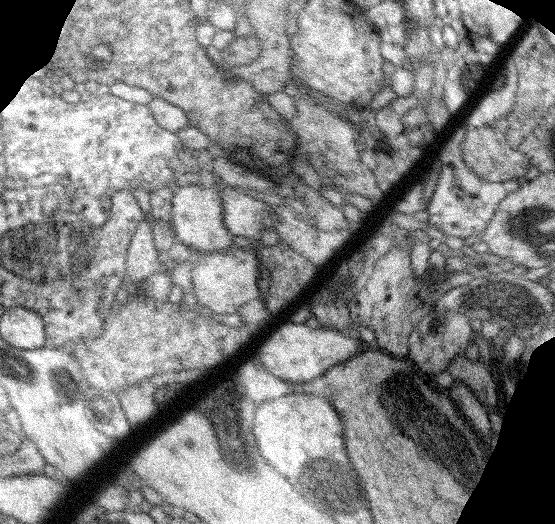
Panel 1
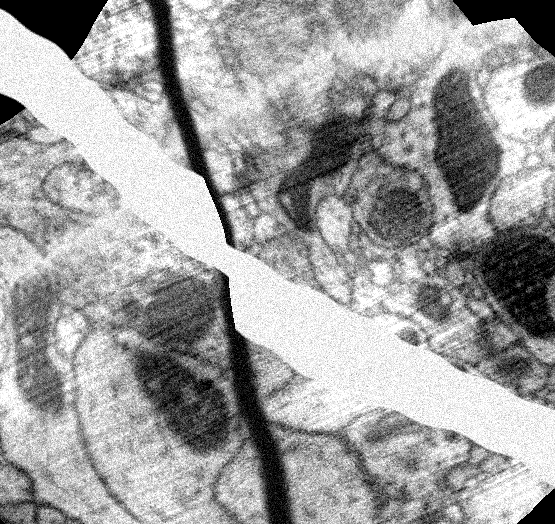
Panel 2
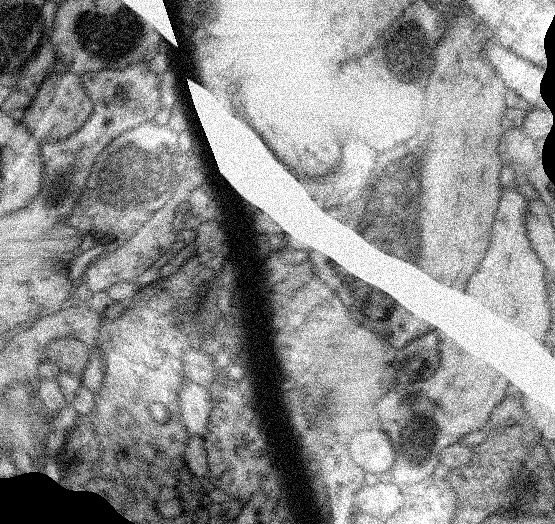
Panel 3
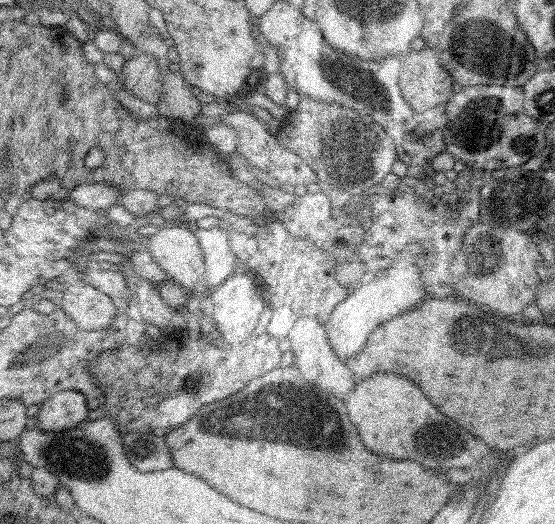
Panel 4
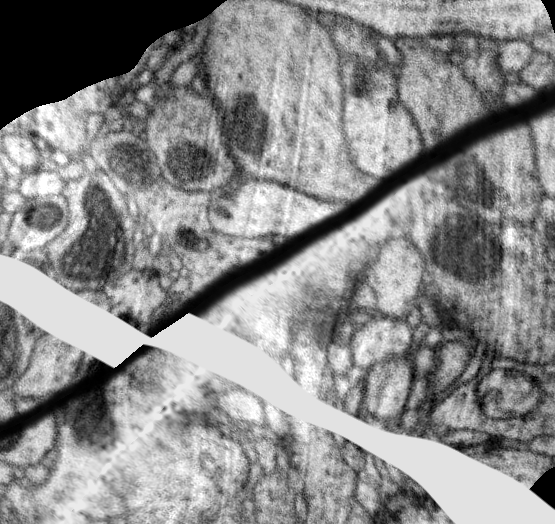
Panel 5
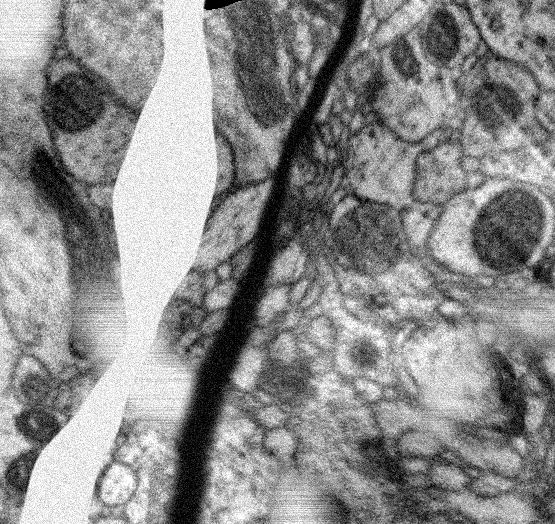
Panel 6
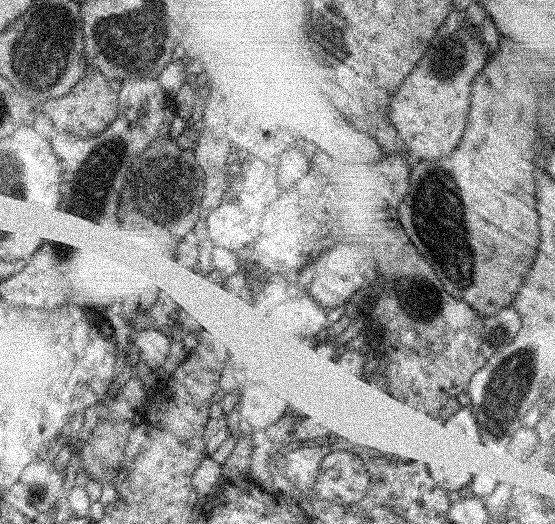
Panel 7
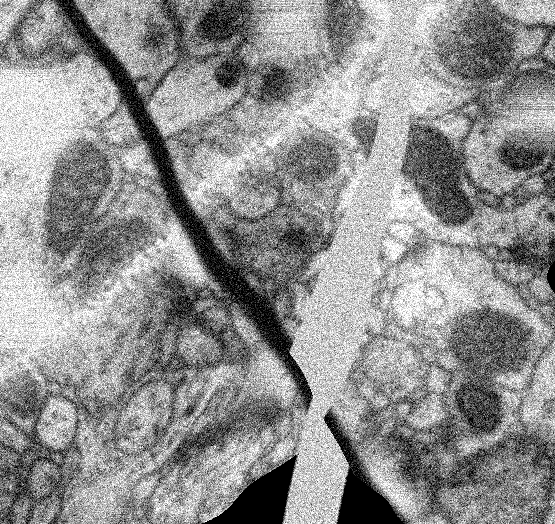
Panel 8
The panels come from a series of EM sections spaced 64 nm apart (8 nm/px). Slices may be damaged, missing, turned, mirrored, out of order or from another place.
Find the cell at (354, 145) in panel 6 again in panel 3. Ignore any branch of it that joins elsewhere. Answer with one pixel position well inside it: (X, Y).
(126, 99)

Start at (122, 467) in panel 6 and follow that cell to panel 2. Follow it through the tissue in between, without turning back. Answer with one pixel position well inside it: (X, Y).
(3, 249)

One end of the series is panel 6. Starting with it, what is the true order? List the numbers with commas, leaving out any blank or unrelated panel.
6, 1, 3, 4, 7, 5, 8, 2

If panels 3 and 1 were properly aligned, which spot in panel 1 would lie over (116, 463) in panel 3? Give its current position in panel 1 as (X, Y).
(154, 29)

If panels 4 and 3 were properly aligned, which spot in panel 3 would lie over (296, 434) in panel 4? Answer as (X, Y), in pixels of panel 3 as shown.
(410, 204)

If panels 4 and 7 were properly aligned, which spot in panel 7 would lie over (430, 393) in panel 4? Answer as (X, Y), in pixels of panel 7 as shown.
(397, 74)

